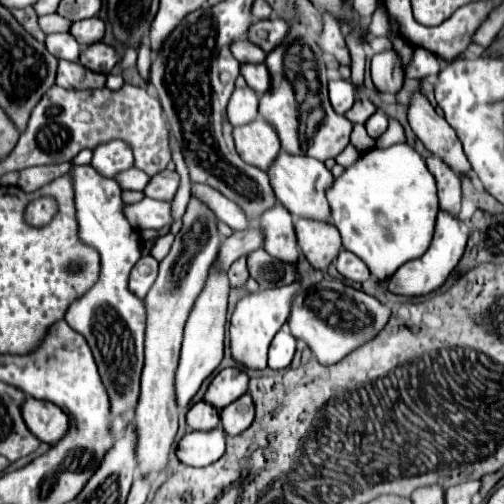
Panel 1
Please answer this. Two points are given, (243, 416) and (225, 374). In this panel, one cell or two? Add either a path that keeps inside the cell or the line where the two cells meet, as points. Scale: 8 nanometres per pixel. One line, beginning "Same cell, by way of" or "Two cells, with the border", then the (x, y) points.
Two cells, with the border (219, 412), (248, 392)

